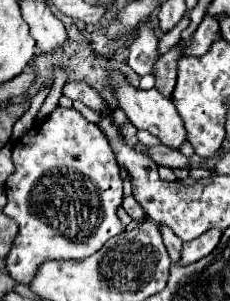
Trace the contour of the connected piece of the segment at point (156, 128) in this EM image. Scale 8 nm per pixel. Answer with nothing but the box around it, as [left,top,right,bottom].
[110,72,186,150]

